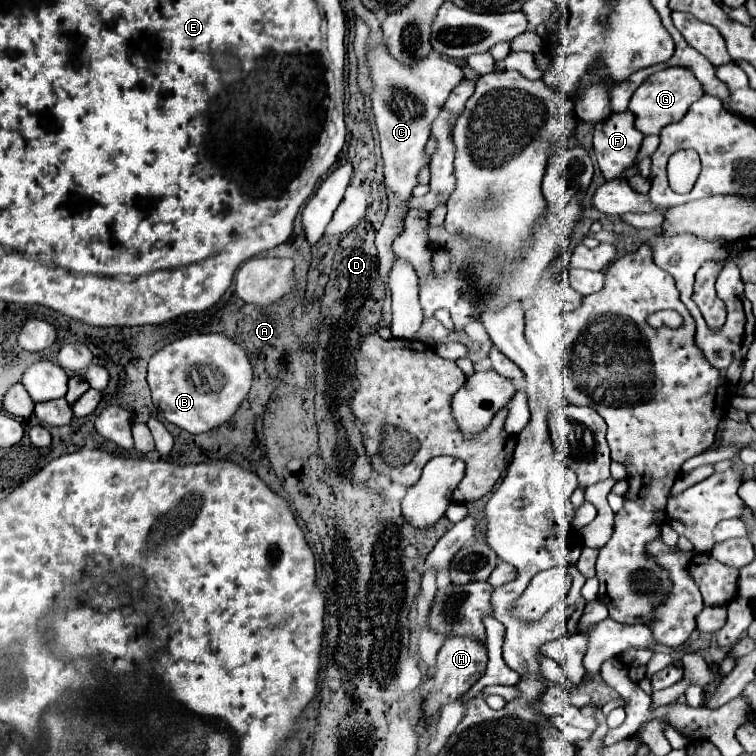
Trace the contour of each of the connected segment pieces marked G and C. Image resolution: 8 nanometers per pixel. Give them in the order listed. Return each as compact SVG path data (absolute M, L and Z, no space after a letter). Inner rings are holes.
M664 68L658 70L656 74L648 76L646 82L634 92L630 100L630 112L636 116L636 128L642 134L660 134L660 130L672 122L678 122L686 110L700 98L704 96L702 84L690 72L690 68Z
M370 42L368 66L370 76L374 80L372 108L376 116L376 128L380 134L384 180L388 188L392 188L404 202L408 202L414 186L418 184L418 172L428 164L424 148L430 136L430 124L442 110L446 98L450 96L450 90L464 80L464 72L436 52L412 64L412 68L402 66L386 52L384 44L374 42Z

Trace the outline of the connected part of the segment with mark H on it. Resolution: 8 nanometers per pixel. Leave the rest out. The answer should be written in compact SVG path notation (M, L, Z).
M448 636L438 652L436 682L424 700L422 706L424 714L426 716L438 714L446 702L458 700L486 672L486 664L488 664L488 652L480 640L474 640L472 636Z

